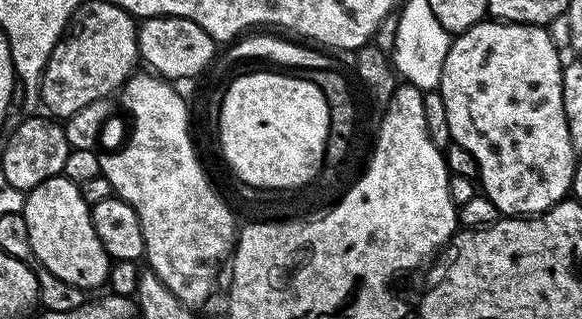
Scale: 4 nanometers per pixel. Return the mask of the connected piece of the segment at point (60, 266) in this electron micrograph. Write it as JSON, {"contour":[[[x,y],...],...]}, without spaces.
{"contour":[[[62,173],[28,192],[23,212],[32,258],[37,258],[42,263],[40,266],[59,277],[59,281],[67,281],[67,285],[75,285],[86,293],[92,292],[92,287],[106,286],[111,266],[110,257],[95,233],[95,225],[91,225],[90,206],[83,201],[80,186]]]}

